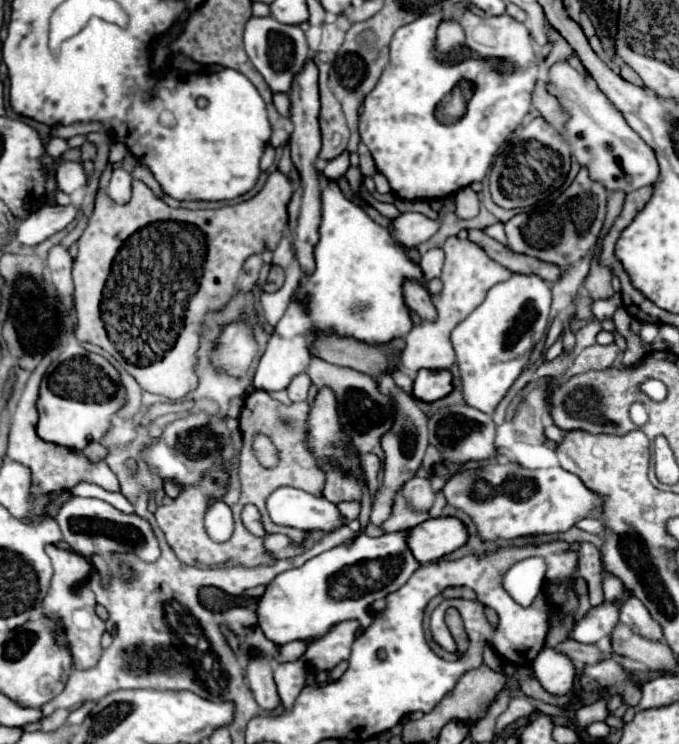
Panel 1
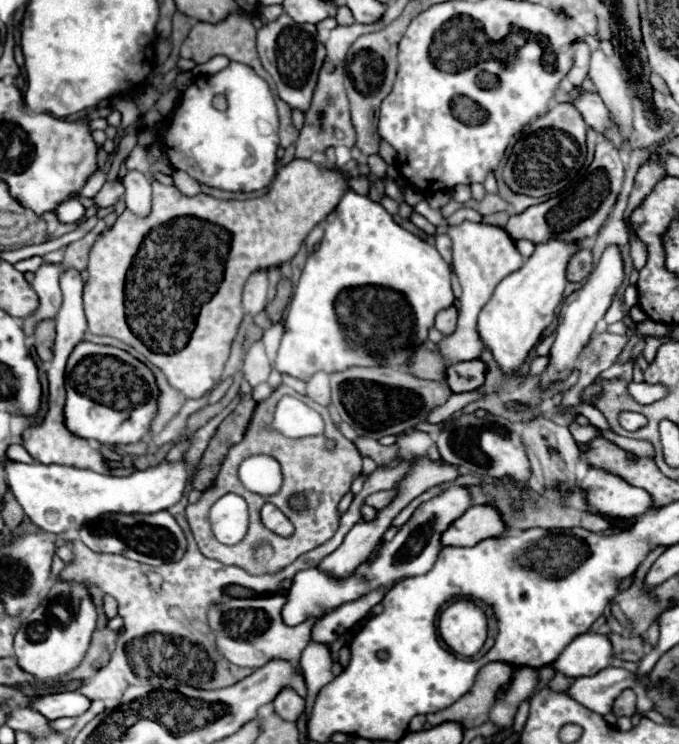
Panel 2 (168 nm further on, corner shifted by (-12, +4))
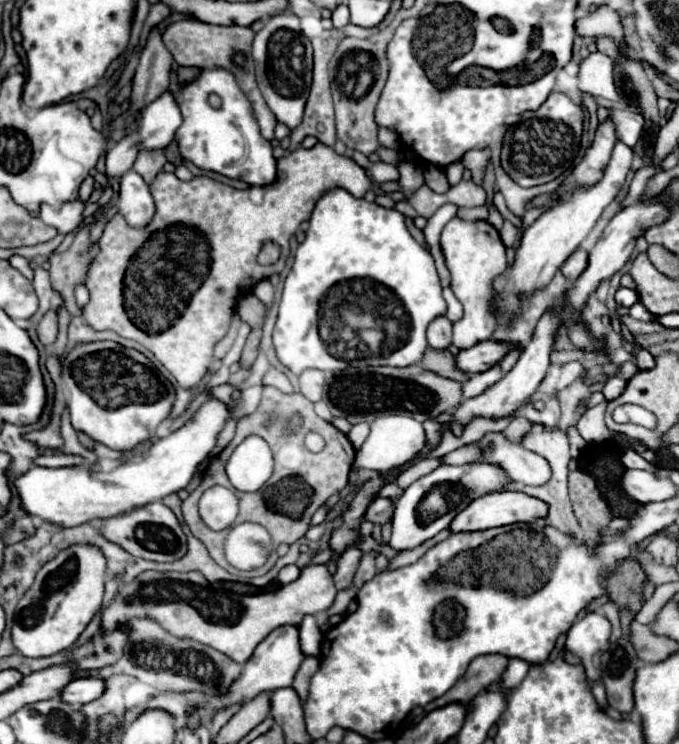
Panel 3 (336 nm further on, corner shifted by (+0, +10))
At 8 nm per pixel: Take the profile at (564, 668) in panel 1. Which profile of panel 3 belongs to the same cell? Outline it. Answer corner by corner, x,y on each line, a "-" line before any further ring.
596,611
578,619
568,631
566,649
580,657
585,674
592,681
601,679
600,672
592,663
592,655
596,651
600,651
604,647
604,643
608,643
610,635
612,635
610,621

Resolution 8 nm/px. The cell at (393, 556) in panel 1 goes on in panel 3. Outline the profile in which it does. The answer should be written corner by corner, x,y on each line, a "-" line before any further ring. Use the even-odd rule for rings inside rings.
468,463
468,465
440,465
432,473
420,477
414,481
404,495
398,499
396,511
394,511
394,529
392,529
392,539
390,547
398,551
414,549
426,539
432,539
436,533
442,529
450,527
452,519
464,511
474,499
502,491
510,483
510,477
500,469
500,465
488,465
488,463
-
428,491
428,515
422,511
422,501
426,499

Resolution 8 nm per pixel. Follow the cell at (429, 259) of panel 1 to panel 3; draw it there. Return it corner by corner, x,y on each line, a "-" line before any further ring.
452,203
442,205
442,207
428,219
428,225
426,225
426,229
424,229
426,241
428,241
428,245
430,245
430,253
432,253
432,257
436,259
436,265
438,265
440,269
444,269
444,257
442,257
442,251
440,251
440,233
442,233
442,229
444,229
444,225
446,225
452,217
456,217
456,211
458,211
458,207
452,205

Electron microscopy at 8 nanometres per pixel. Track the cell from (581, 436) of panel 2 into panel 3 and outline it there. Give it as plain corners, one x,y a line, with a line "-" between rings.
604,399
600,405
590,407
578,421
578,433
586,443
602,443
610,437
610,431
604,423
604,411
606,411
608,401

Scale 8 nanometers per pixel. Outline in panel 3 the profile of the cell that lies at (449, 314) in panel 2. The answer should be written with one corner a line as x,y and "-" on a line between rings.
436,317
428,325
428,345
432,349
448,349
452,343
452,323
446,317

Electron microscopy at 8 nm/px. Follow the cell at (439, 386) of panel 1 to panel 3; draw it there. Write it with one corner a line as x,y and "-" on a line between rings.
480,341
470,349
464,349
456,355
456,363
464,373
482,373
490,367
498,365
510,349
520,349
516,343
502,343
502,341

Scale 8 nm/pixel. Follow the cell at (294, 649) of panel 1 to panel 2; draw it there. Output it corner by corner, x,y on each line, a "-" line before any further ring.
378,589
370,595
366,595
364,599
358,599
356,603
344,603
336,611
318,619
316,625
312,627
312,641
324,643
324,645
334,643
340,635
348,633
358,621
362,621
370,613
370,609
382,601
384,593
386,593
386,589

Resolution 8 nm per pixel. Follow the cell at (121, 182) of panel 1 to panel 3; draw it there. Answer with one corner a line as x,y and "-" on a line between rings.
128,171
120,179
118,211
132,227
148,225
148,221
152,221
152,213
156,213
152,193
136,171

